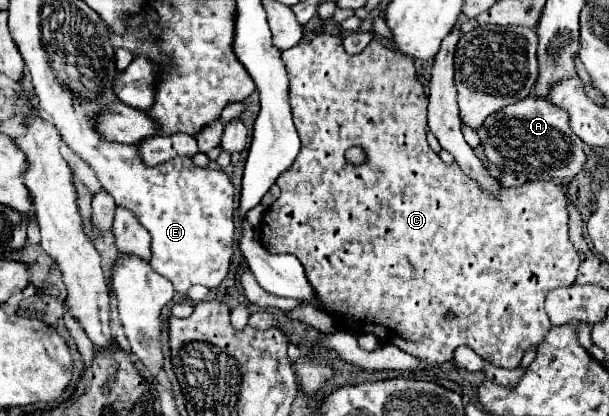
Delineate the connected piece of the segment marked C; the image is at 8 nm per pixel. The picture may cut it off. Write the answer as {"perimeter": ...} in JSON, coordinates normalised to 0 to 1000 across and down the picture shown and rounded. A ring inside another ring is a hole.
{"perimeter":[[[521,84],[517,94],[504,103],[491,103],[481,118],[471,118],[461,127],[475,195],[478,195],[478,262],[481,262],[481,291],[494,334],[494,363],[484,382],[484,392],[455,430],[455,445],[461,450],[461,474],[432,512],[429,541],[425,541],[425,570],[435,599],[445,608],[478,608],[484,613],[494,637],[501,642],[504,675],[514,690],[517,704],[517,738],[550,767],[557,791],[576,796],[576,800],[609,800],[616,805],[626,829],[649,829],[658,844],[678,853],[688,863],[685,892],[704,892],[711,882],[721,882],[744,863],[744,844],[754,829],[773,834],[790,863],[813,882],[826,887],[846,887],[852,882],[859,849],[885,829],[898,796],[905,791],[905,776],[895,752],[895,714],[911,690],[928,690],[944,680],[944,656],[951,642],[951,618],[944,608],[944,594],[934,579],[931,560],[931,526],[934,526],[934,478],[921,445],[908,435],[865,435],[849,450],[823,454],[816,469],[806,469],[803,459],[793,459],[773,425],[767,425],[754,397],[734,397],[727,392],[714,363],[701,349],[698,310],[701,310],[701,228],[695,204],[685,195],[685,171],[678,147],[672,147],[662,132],[652,132],[652,123],[629,113],[622,99],[609,99],[596,127],[589,132],[570,132],[560,89],[550,84]],[[573,353],[596,353],[603,363],[603,392],[599,397],[576,397],[567,387],[567,363]]]}

